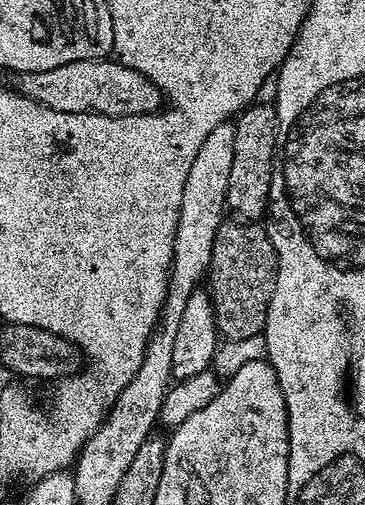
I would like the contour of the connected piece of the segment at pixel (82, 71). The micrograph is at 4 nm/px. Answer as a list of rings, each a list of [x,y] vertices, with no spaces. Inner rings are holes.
[[[112,58],[99,59],[84,59],[68,63],[59,69],[18,74],[16,90],[29,99],[42,103],[44,107],[56,107],[58,111],[78,111],[95,115],[152,115],[162,110],[161,90],[146,75]],[[93,83],[97,83],[97,87],[93,87]]]

